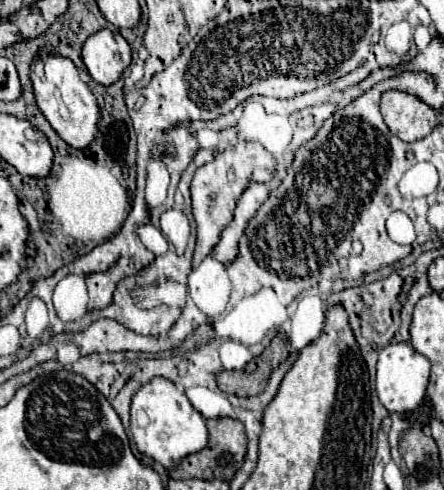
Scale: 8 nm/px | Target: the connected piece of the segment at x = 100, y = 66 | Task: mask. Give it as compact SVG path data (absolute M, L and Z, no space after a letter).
M100 29L92 33L84 47L82 59L90 77L100 85L112 85L122 71L130 65L130 45L120 33L110 29Z

